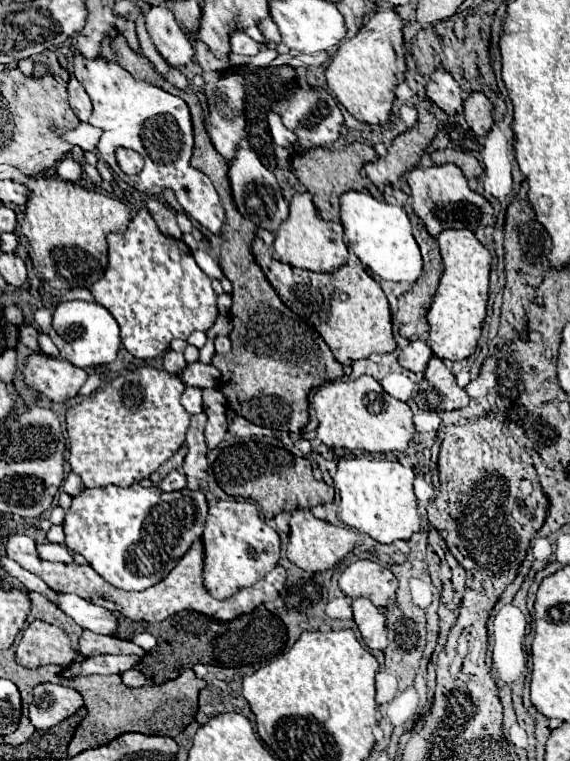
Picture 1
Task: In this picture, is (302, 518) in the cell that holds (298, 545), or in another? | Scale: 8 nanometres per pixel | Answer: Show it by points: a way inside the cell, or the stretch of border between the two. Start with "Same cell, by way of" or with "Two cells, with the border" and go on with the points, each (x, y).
Same cell, by way of (296, 530)

